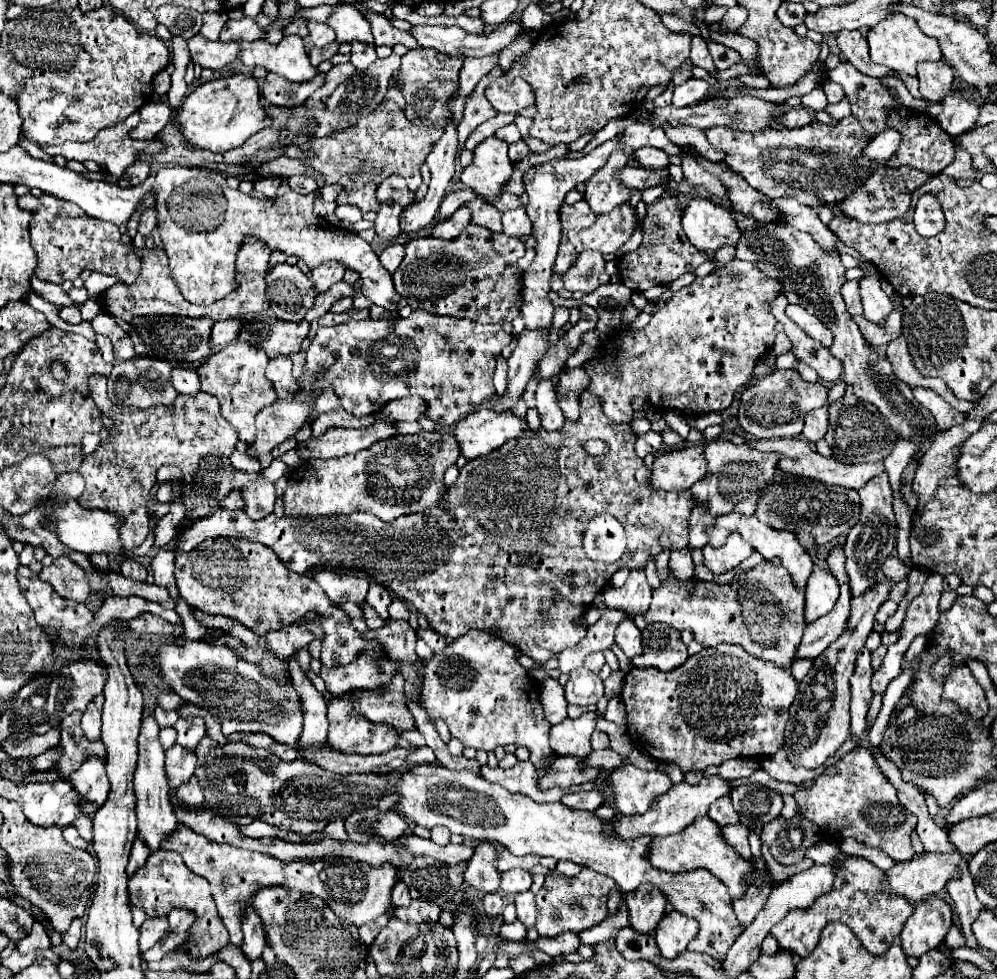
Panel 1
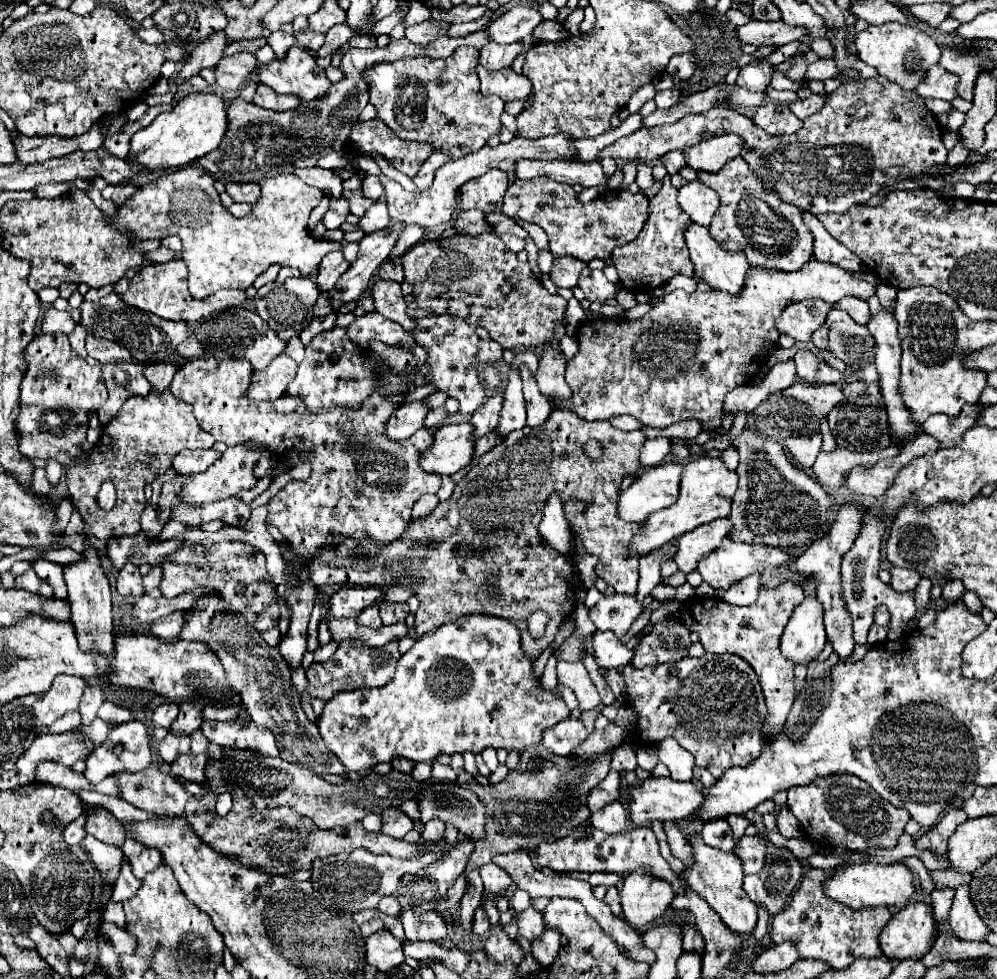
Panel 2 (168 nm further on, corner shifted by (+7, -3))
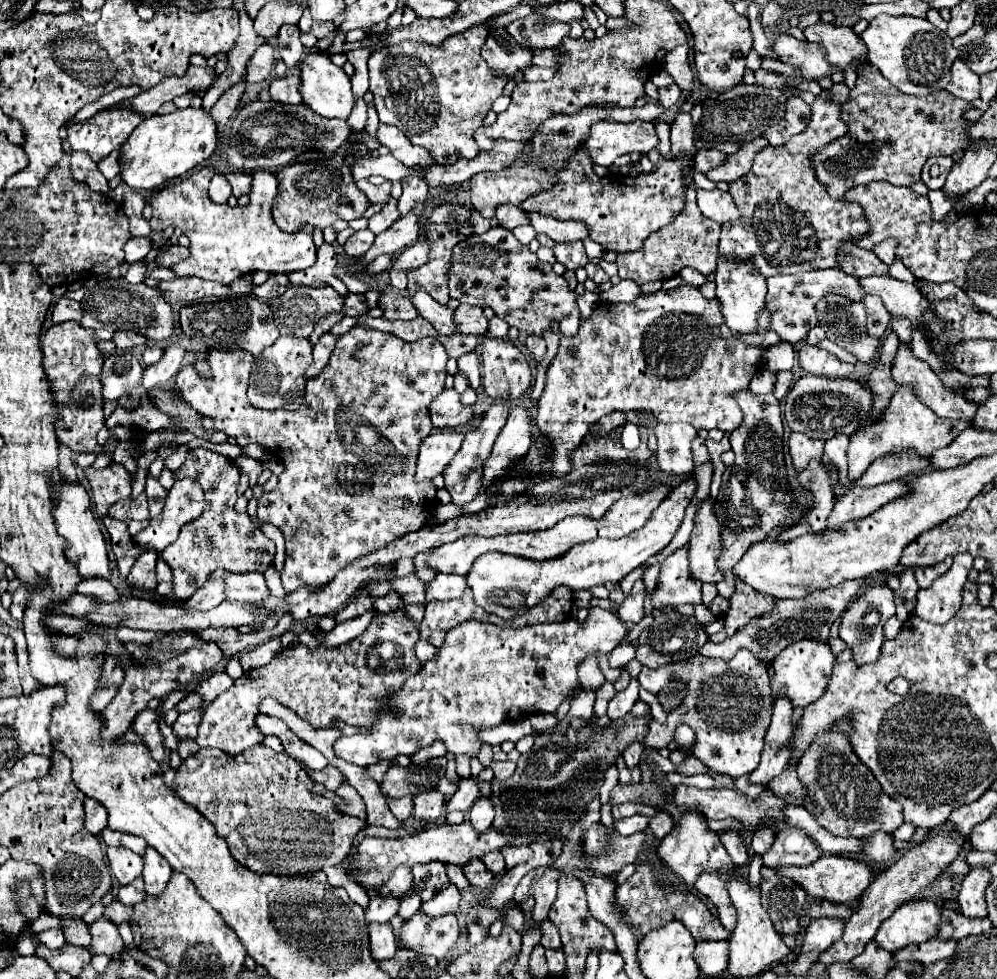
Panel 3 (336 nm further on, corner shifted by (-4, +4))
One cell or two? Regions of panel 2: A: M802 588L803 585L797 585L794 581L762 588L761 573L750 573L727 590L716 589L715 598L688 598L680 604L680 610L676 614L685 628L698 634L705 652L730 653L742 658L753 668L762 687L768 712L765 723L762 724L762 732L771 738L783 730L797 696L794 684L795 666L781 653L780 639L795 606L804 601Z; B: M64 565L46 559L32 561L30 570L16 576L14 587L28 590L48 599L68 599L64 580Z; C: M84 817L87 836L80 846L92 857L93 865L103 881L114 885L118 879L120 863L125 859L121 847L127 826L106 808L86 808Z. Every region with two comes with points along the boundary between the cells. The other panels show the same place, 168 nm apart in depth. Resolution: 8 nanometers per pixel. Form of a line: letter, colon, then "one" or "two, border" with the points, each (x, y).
A: two, border (761, 587), (757, 598), (748, 604), (735, 604), (716, 597)
B: two, border (32, 567), (51, 587), (55, 597)
C: two, border (87, 834), (89, 833), (101, 841), (120, 847)

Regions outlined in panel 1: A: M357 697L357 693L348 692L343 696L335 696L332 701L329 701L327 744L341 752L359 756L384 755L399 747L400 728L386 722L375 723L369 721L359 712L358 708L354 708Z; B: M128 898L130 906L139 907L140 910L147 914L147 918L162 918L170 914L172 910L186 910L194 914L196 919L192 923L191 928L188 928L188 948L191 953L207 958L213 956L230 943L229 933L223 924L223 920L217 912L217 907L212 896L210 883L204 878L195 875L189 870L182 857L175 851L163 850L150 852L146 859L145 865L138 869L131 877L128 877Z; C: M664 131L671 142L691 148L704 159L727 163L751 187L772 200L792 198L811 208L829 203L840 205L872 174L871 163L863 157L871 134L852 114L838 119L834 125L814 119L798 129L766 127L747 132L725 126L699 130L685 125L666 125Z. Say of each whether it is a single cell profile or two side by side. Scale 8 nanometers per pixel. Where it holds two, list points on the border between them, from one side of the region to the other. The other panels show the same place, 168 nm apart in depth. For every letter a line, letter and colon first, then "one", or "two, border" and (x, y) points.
A: one
B: one
C: two, border (702, 130), (701, 132), (712, 144), (727, 153), (727, 158), (724, 162)

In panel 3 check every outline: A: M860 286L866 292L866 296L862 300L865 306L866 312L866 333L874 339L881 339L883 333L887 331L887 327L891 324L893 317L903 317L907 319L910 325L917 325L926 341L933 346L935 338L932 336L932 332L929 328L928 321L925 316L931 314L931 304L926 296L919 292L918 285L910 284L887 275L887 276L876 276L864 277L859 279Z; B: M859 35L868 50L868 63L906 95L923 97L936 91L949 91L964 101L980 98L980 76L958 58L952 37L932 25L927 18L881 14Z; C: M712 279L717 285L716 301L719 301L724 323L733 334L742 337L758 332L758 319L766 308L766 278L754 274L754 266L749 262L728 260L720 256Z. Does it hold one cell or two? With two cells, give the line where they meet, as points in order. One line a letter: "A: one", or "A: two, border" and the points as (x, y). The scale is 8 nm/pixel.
A: two, border (866, 294), (878, 296), (891, 318)
B: two, border (957, 57), (950, 67), (951, 78), (946, 85), (946, 89)
C: one

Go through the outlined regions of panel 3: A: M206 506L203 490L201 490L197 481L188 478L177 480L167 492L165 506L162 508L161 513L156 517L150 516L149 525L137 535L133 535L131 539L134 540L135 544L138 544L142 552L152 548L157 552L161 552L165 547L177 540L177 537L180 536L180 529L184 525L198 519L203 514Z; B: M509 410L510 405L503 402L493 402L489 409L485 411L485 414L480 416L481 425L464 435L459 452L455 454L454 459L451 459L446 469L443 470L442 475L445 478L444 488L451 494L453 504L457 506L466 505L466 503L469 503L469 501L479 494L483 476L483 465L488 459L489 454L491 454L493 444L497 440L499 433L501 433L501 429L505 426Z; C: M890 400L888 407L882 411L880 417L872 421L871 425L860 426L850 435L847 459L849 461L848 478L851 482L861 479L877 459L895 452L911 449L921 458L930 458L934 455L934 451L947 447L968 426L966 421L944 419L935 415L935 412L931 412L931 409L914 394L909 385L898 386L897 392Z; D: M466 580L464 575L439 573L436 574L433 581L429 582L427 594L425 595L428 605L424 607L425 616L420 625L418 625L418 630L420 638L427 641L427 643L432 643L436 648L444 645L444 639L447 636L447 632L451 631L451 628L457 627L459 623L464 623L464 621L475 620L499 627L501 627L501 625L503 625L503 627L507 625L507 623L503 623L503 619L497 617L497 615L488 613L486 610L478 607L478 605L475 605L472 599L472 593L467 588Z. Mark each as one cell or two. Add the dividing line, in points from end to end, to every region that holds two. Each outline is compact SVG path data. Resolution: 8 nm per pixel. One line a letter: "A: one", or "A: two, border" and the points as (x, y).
A: one
B: one
C: one
D: two, border (466, 587), (456, 598), (430, 601), (428, 603)

